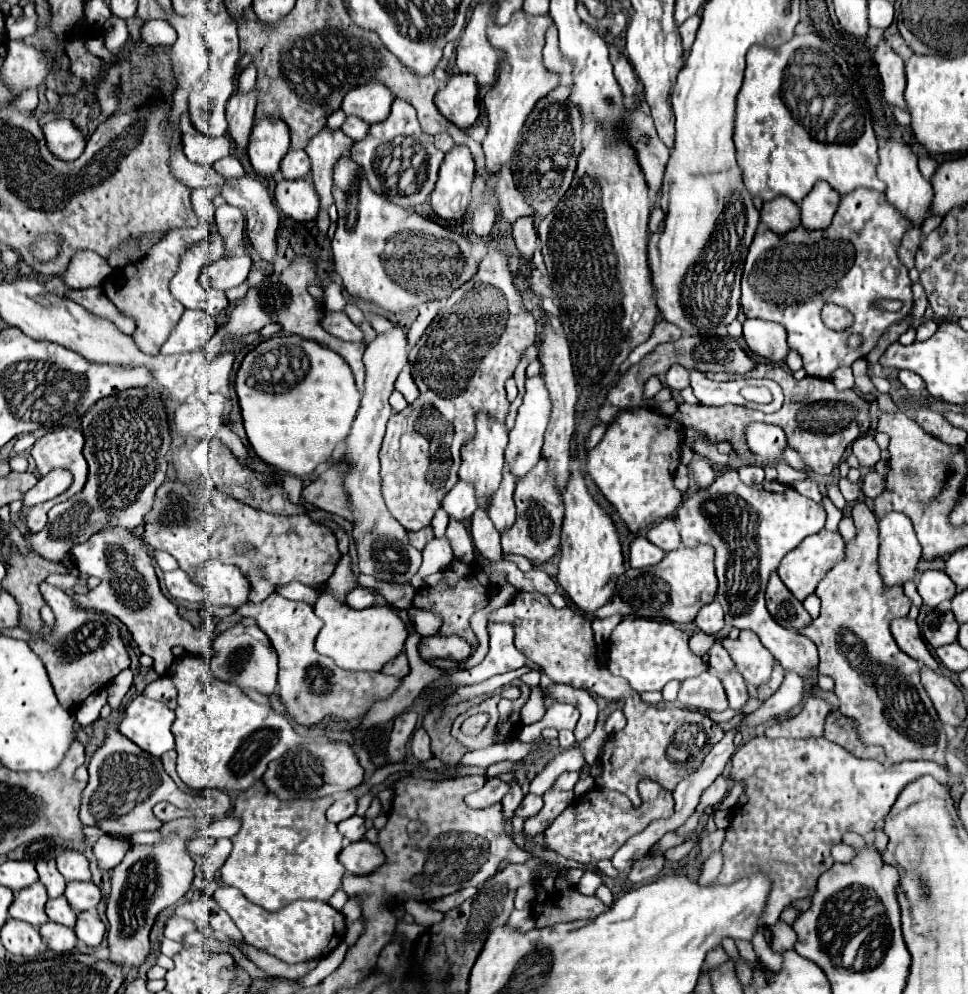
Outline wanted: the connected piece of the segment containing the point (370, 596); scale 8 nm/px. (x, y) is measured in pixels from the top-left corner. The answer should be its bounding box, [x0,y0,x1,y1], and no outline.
[346,587,374,609]

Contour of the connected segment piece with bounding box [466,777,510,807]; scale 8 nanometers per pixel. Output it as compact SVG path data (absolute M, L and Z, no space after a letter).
M490 777L480 791L470 793L470 795L466 797L466 803L468 803L470 807L492 805L492 803L498 803L498 801L508 793L508 789L510 789L510 785L504 783L500 777Z

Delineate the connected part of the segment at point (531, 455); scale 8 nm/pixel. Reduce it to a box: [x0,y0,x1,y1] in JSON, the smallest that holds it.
[504,377,550,477]

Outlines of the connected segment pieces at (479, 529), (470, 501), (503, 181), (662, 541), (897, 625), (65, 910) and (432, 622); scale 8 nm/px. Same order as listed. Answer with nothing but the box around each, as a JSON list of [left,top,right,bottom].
[[470,509,502,561],[442,479,478,519],[490,167,536,223],[646,517,680,553],[890,617,938,669],[46,897,76,927],[408,607,442,637]]

